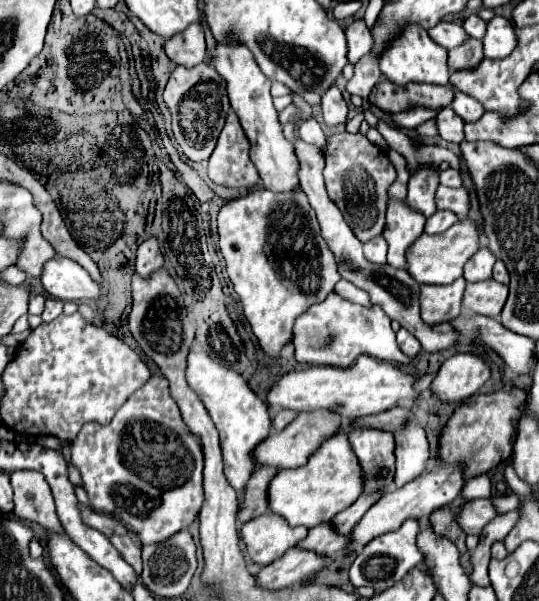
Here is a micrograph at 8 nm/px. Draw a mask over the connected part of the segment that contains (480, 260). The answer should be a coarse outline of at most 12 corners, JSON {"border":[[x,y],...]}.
{"border":[[482,246],[464,266],[466,282],[492,278],[494,254]]}

